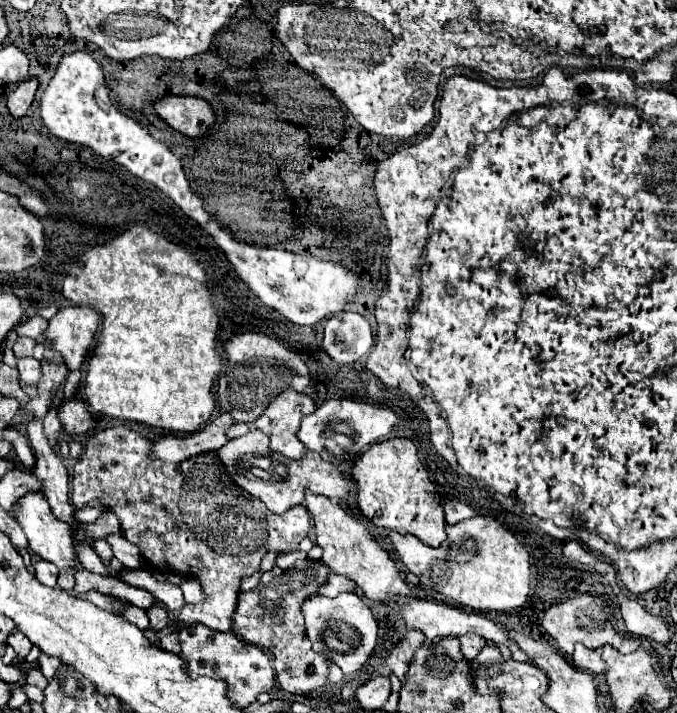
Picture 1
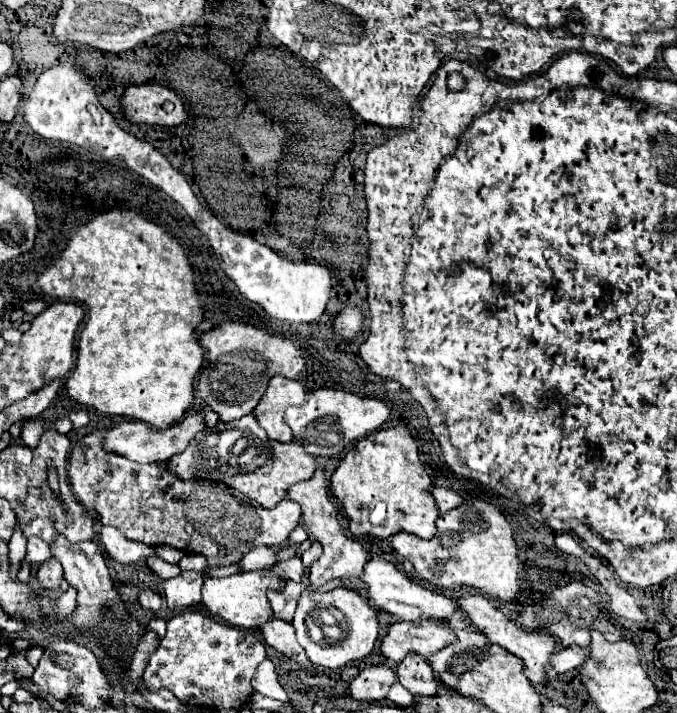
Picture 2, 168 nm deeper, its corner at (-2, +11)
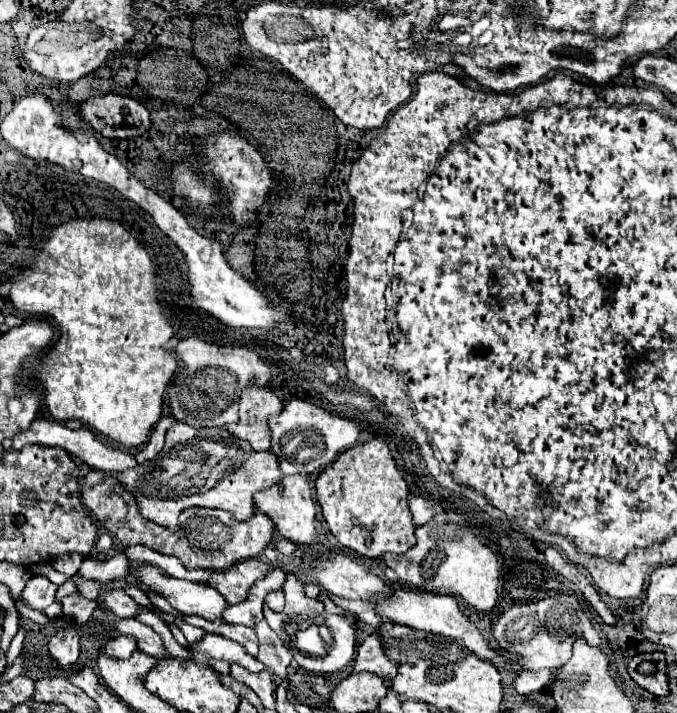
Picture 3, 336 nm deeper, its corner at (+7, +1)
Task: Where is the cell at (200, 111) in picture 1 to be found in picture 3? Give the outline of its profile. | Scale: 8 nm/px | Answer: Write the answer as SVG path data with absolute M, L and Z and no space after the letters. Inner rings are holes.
M119 94L87 98L79 104L79 112L105 138L141 136L151 126L147 108L139 100Z

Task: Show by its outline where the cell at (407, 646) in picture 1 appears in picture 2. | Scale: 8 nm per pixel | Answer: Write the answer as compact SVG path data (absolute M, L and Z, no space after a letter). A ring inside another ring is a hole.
M410 652L402 662L398 662L396 676L398 682L414 696L436 694L436 680L432 674L432 666L424 656Z

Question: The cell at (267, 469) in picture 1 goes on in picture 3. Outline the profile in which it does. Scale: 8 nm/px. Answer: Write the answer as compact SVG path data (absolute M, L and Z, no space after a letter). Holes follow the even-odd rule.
M217 428L211 438L197 432L193 434L191 444L195 448L193 462L185 462L179 456L163 456L161 452L153 460L145 460L135 468L113 474L135 496L139 514L167 530L179 530L179 514L193 506L227 510L243 522L255 514L255 510L251 510L253 494L279 482L275 454L251 450L249 442L227 434L225 428Z

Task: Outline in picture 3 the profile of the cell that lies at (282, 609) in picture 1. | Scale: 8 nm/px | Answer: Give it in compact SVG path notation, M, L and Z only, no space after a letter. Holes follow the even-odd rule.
M129 564L127 570L129 574L135 574L149 590L161 594L181 614L197 614L221 624L221 612L227 608L227 602L223 602L223 598L219 598L219 594L209 586L165 576L151 564Z

